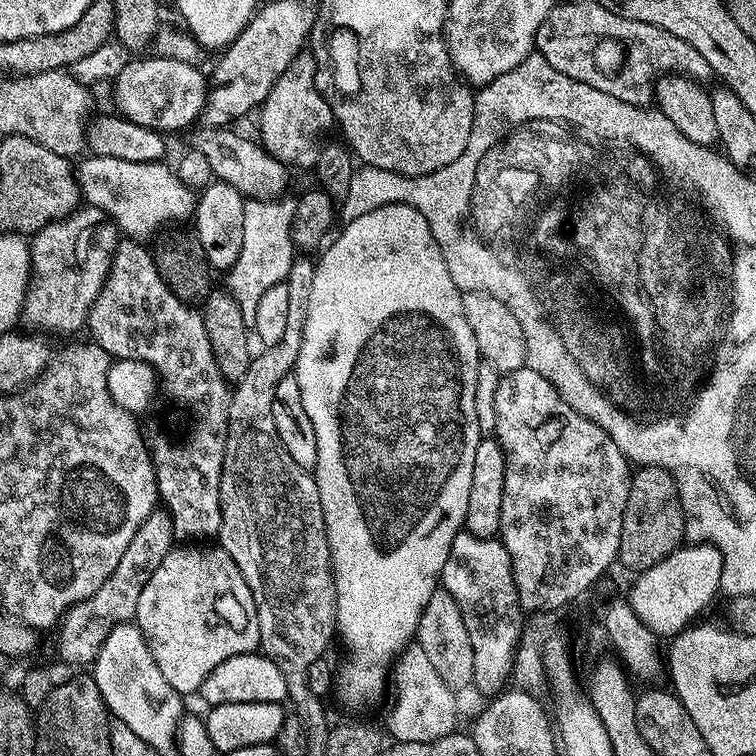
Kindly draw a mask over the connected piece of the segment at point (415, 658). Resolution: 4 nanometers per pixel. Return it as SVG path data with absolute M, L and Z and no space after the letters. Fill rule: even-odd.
M411 643L396 657L390 668L390 690L392 688L392 709L388 712L386 732L397 744L406 742L434 742L457 731L457 693L438 674L430 658L418 643Z

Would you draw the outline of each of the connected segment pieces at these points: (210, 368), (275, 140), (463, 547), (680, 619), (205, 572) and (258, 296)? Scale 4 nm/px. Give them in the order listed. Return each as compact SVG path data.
M124 238L119 241L115 257L108 271L106 282L98 294L98 298L88 309L88 318L86 321L87 331L92 331L91 339L102 346L102 350L108 352L109 357L117 360L142 360L146 362L154 371L159 380L159 395L154 401L154 407L151 409L150 416L154 419L146 424L146 443L148 452L152 456L152 465L156 471L156 490L159 503L163 511L168 513L172 519L172 531L177 537L185 536L188 542L204 542L207 536L216 538L219 534L220 523L222 522L222 506L219 505L219 480L223 468L223 455L226 453L226 438L228 419L230 418L230 406L233 389L230 387L229 380L224 377L222 370L218 368L218 362L214 358L214 350L210 344L210 334L206 334L204 317L199 311L193 310L183 300L179 300L176 295L168 289L166 282L158 274L156 261L153 253L143 248L143 243L137 242L132 238Z
M305 50L296 55L294 62L290 62L288 69L276 79L270 94L266 94L264 103L258 109L259 143L264 145L271 156L293 169L315 169L318 154L326 140L324 131L334 124L329 97L324 97L316 85L316 60L310 52Z
M461 530L454 542L450 542L446 566L440 571L440 584L452 595L454 602L458 602L462 622L466 622L470 634L470 646L474 649L472 684L478 691L485 692L485 697L491 698L509 683L512 658L516 655L516 645L520 642L526 619L506 546L497 537L478 538Z
M688 544L672 552L658 566L650 566L645 572L639 573L632 584L632 593L626 596L632 605L636 617L645 624L657 637L671 638L684 631L697 619L696 616L720 592L720 578L722 576L722 554L713 544Z
M221 546L184 547L188 548L173 547L166 558L162 558L158 570L150 574L150 582L146 582L138 598L134 623L142 630L154 654L154 662L158 662L158 670L162 670L162 678L166 678L166 682L170 682L176 692L196 694L199 693L206 674L210 674L214 666L226 662L226 658L255 652L260 648L259 622L250 588L230 554Z
M245 199L242 214L242 254L238 254L238 262L234 262L234 266L227 269L226 288L238 302L238 306L242 306L242 318L249 326L255 325L258 302L262 299L262 294L266 294L266 290L274 286L274 254L278 254L278 238L284 238L284 222L289 222L289 220L286 220L286 214L282 208L264 206L264 200Z

